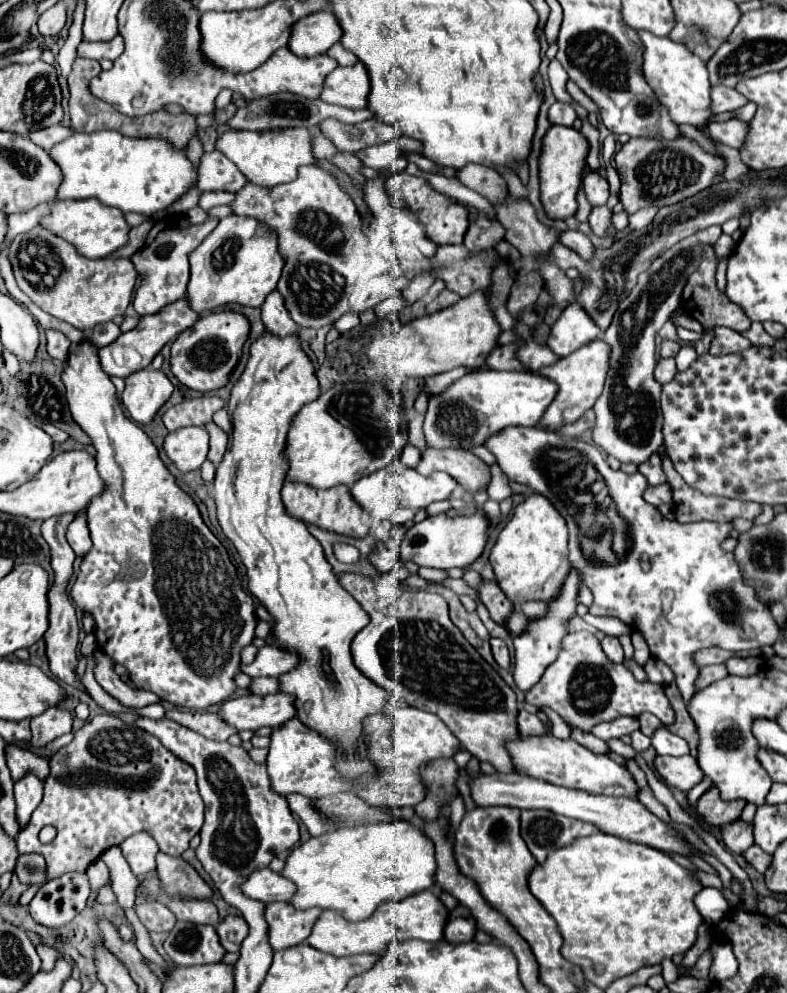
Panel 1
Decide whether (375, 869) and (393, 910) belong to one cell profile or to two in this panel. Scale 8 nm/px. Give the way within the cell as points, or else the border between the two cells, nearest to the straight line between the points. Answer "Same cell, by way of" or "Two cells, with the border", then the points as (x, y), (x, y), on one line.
Two cells, with the border (323, 910), (339, 911), (343, 918), (351, 922), (363, 921), (371, 917), (382, 903), (399, 901), (410, 895), (420, 893), (420, 891), (436, 891)

